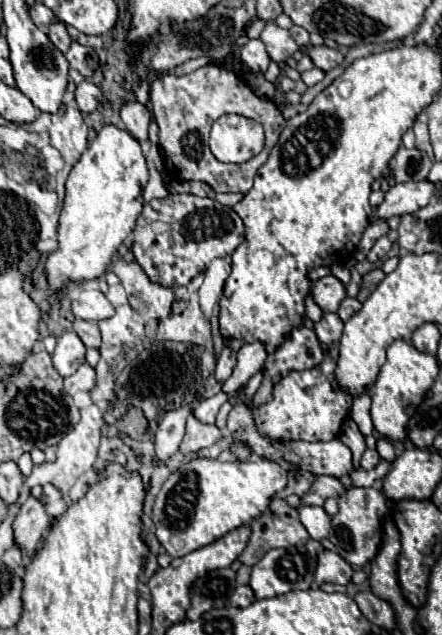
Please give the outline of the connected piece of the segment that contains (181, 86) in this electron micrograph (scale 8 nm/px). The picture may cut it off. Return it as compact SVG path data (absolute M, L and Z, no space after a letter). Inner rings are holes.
M207 64L187 76L173 76L173 74L161 74L157 76L157 80L151 84L151 112L159 124L159 144L163 148L163 154L165 154L165 168L171 176L179 178L179 180L199 180L199 182L205 182L209 184L215 192L241 192L245 194L251 186L253 186L253 176L257 174L259 166L265 164L271 148L275 146L275 142L279 140L279 134L281 130L285 128L285 118L281 116L279 108L269 100L269 98L259 98L251 92L251 88L239 80L231 70L225 70L225 68L219 68L215 64ZM223 114L241 114L245 118L253 118L255 122L261 122L261 126L265 128L265 146L263 150L253 156L253 166L237 166L237 164L225 164L225 162L219 162L211 150L209 150L209 130L211 130L211 124L223 116Z

